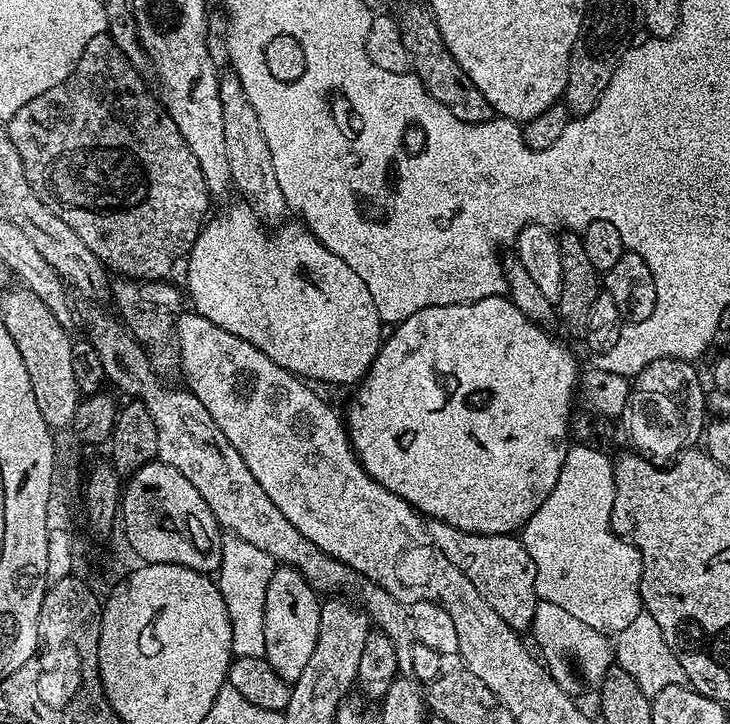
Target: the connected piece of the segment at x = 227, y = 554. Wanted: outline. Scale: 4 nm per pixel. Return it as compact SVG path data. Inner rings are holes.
M235 534L229 535L221 546L221 564L218 571L220 593L226 602L226 614L230 618L230 638L232 639L233 657L258 658L266 650L266 590L270 586L270 578L276 573L277 563L266 550L258 550L258 546L250 546Z

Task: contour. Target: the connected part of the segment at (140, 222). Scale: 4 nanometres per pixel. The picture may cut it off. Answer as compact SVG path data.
M108 35L95 36L86 42L86 50L78 58L74 70L58 86L46 90L46 94L38 94L38 98L30 98L18 114L14 114L12 119L7 121L10 142L14 142L14 150L18 150L18 158L22 158L22 170L26 170L26 179L30 181L30 187L34 194L86 242L90 250L97 255L106 269L121 277L129 280L162 280L171 277L172 267L176 263L183 261L192 249L193 242L198 238L201 228L206 223L206 217L209 215L208 203L210 197L206 180L202 178L202 170L198 170L198 158L190 154L190 146L186 146L186 138L174 126L174 122L164 110L164 105L154 95L150 89L144 85L145 77L137 71L131 62L114 46L114 42Z

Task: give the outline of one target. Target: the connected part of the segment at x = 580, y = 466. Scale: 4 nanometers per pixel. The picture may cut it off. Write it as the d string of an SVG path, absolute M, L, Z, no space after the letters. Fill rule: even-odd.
M573 443L566 454L566 462L562 462L562 470L558 474L558 482L554 482L554 490L550 490L550 498L546 498L546 502L542 502L542 506L538 506L538 510L534 510L534 514L524 523L522 529L524 545L536 567L537 597L546 602L554 602L554 606L562 606L562 610L567 610L570 614L574 614L574 618L579 618L582 622L586 622L586 626L594 626L594 630L605 634L615 634L626 630L626 626L630 626L630 622L634 622L634 618L638 618L638 614L642 611L640 603L642 558L640 557L640 552L633 544L629 544L625 537L617 536L612 530L612 507L614 506L614 470L612 465L613 461L610 456L608 460L604 450Z

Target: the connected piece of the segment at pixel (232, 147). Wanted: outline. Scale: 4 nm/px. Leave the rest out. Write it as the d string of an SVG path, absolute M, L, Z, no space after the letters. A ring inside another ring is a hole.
M228 70L220 77L220 101L222 102L222 131L226 134L226 162L230 162L230 174L235 191L240 191L245 201L252 205L257 216L265 221L285 219L286 205L282 186L274 175L274 162L270 158L270 146L266 146L266 134L258 126L258 114L246 98L235 72ZM284 216L284 217L283 217Z

